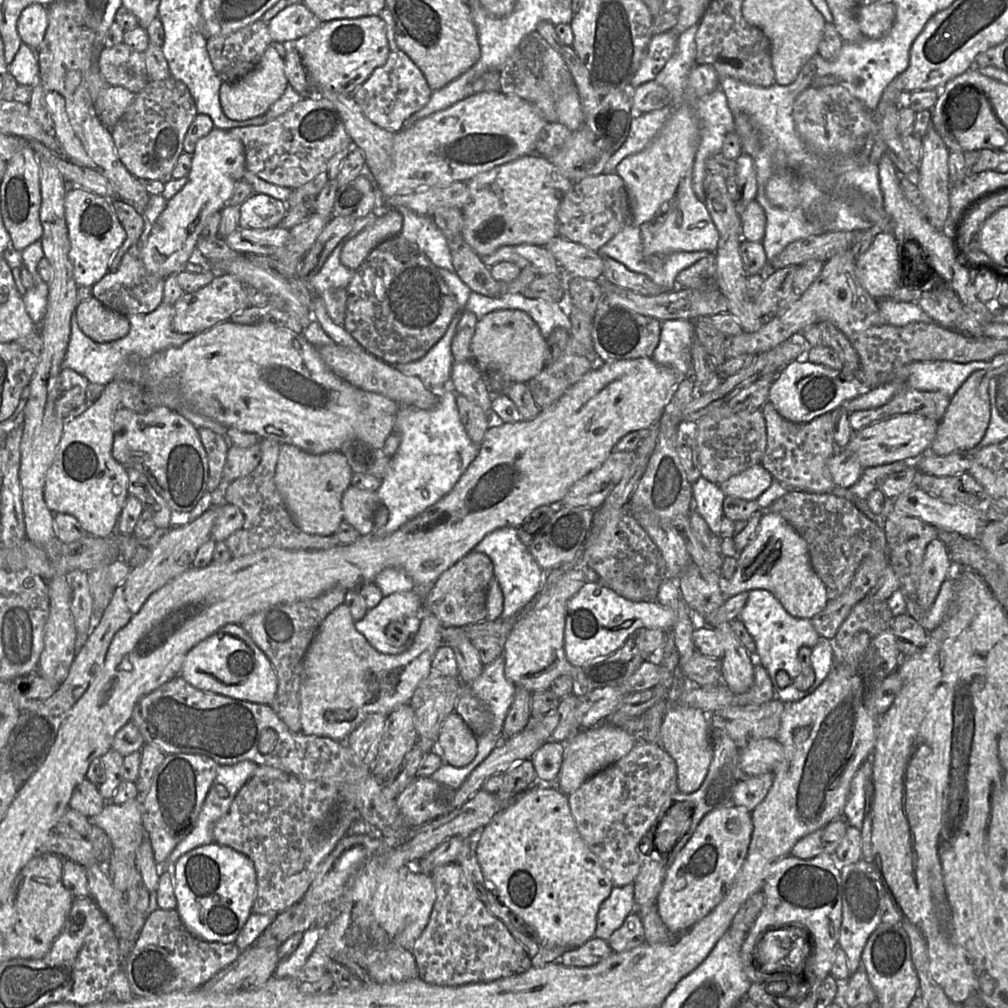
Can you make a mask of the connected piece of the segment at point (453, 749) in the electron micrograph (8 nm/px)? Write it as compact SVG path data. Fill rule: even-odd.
M456 712L443 721L437 746L444 753L445 761L457 768L470 764L478 751L476 735Z

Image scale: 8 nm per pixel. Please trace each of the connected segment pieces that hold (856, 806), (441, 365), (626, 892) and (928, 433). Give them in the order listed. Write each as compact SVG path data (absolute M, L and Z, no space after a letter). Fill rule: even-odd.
M873 753L869 760L865 760L853 777L845 804L843 815L850 826L861 829L865 811L866 780L871 779L873 770Z
M463 312L454 315L443 337L422 358L391 366L405 375L419 378L430 390L441 391L449 387L451 370L455 362L451 344Z
M634 884L613 886L610 895L601 903L594 937L608 940L620 928L626 917L636 910Z
M915 413L899 414L855 431L846 448L856 454L865 468L897 461L915 461L930 450L939 422Z

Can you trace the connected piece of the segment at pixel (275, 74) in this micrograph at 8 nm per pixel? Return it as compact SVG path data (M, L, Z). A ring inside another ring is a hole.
M271 44L253 71L235 82L222 82L219 91L221 108L231 120L244 121L256 118L270 109L283 95L287 86L284 59Z

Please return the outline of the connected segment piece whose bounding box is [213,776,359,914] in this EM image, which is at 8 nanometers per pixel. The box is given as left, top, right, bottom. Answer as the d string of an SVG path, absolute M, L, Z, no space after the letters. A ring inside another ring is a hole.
M290 776L286 780L275 781L264 781L263 779L252 777L235 795L228 812L215 823L213 828L213 843L229 846L246 855L253 862L256 871L257 889L252 912L255 914L280 914L303 899L320 865L330 856L337 844L345 837L348 830L358 818L358 810L355 805L347 800L336 787L322 785L318 782L301 779L296 776Z

